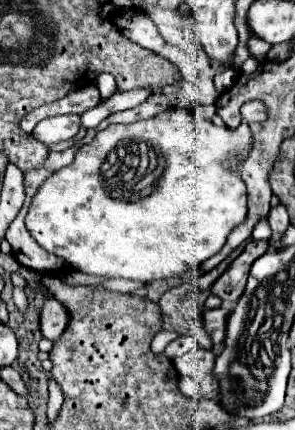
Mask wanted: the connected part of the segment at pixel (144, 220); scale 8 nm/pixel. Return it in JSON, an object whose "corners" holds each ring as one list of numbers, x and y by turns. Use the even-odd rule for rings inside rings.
{"corners":[[170,108,134,124,110,124,94,142,78,150,72,164,44,182,26,214,26,228,46,252,64,258,70,266,86,274,138,282,182,276,218,254,232,228,246,220,246,184,238,168,244,164,250,150,252,132,246,122,234,130,226,126,220,128,186,108],[130,146,136,146,134,166,130,162],[116,148,128,152,128,158,120,162]]}

